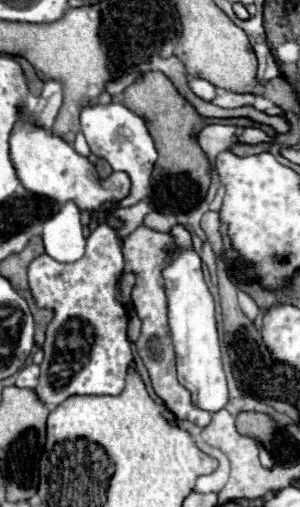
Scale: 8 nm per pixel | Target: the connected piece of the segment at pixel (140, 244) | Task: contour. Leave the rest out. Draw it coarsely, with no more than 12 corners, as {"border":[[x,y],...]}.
{"border":[[138,226],[122,240],[136,276],[136,342],[156,394],[180,420],[206,426],[176,380],[162,268],[172,238]]}

